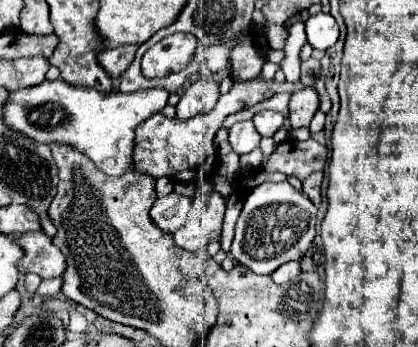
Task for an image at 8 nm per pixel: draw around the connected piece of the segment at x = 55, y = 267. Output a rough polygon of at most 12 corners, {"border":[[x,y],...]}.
{"border":[[42,231],[16,241],[22,273],[60,277],[66,257]]}

